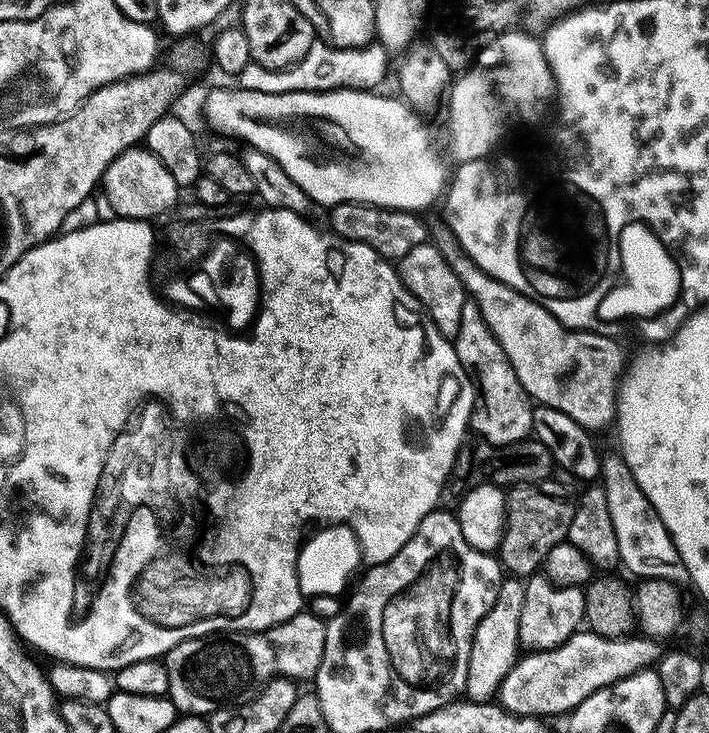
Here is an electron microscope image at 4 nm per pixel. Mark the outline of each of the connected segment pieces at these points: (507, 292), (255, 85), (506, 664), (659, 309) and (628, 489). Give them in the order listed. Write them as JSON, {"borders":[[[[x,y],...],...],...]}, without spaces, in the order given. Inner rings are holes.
{"borders":[[[[447,223],[431,225],[430,240],[446,258],[450,270],[458,274],[458,282],[462,282],[465,293],[482,310],[482,318],[486,318],[486,326],[490,326],[490,334],[498,338],[498,346],[506,350],[506,358],[510,358],[510,366],[514,366],[514,374],[518,374],[518,382],[526,390],[526,394],[537,405],[554,410],[562,410],[562,414],[570,414],[574,422],[583,428],[597,430],[613,423],[616,419],[616,390],[620,387],[620,378],[626,367],[626,355],[608,336],[599,336],[596,330],[573,330],[566,327],[550,310],[534,302],[526,294],[506,286],[498,278],[483,272],[466,250],[458,242]]],[[[313,42],[306,55],[291,68],[267,68],[251,62],[238,75],[239,87],[263,92],[335,92],[337,88],[379,89],[388,72],[390,53],[378,42],[364,48],[332,48]]],[[[517,577],[503,579],[496,591],[494,606],[479,620],[470,646],[463,695],[474,702],[492,702],[497,699],[503,679],[521,655],[518,625],[525,602],[525,583]]],[[[649,227],[644,230],[644,252],[648,252],[648,260],[644,260],[644,280],[632,272],[632,264],[628,264],[628,276],[621,283],[620,288],[611,288],[602,301],[598,304],[595,317],[600,321],[614,322],[622,318],[638,318],[645,320],[652,318],[666,311],[669,311],[678,301],[681,295],[681,272],[680,268],[662,242],[656,240],[656,234]]],[[[619,454],[605,455],[600,461],[599,483],[606,494],[606,506],[610,510],[610,522],[614,522],[614,538],[618,538],[620,564],[628,567],[636,578],[645,580],[669,580],[681,586],[689,583],[688,571],[674,546],[671,534],[666,530],[658,510],[650,506],[650,498],[642,494],[642,486],[634,482],[630,466]]]]}

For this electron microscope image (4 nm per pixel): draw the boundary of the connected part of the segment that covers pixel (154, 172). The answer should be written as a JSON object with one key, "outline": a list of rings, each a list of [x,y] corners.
{"outline":[[[144,146],[128,148],[108,163],[102,181],[102,194],[110,202],[117,217],[149,222],[155,221],[155,216],[160,216],[163,212],[171,213],[181,199],[179,196],[182,196],[174,178],[170,178],[170,170],[166,170],[160,159]]]}

